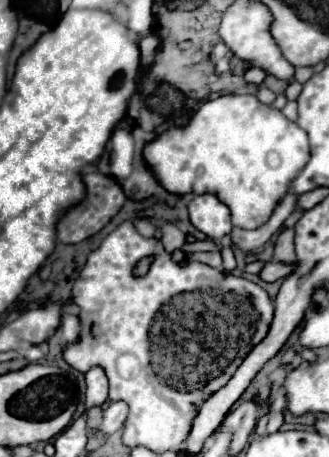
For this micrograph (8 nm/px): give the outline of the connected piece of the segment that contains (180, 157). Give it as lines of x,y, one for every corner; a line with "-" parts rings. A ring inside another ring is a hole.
226,94
206,100
186,126
172,126
142,150
142,158
148,164
156,182
170,194
214,194
232,212
232,224
242,230
256,230
268,222
274,208
286,196
292,180
310,160
308,136
280,110
262,104
254,94

